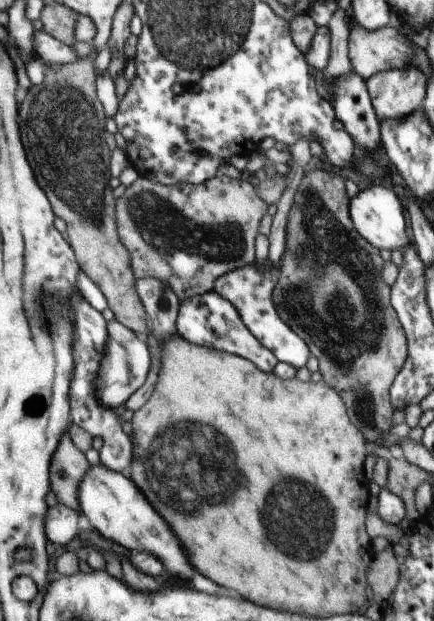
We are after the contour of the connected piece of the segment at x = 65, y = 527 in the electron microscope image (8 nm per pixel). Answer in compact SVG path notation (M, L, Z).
M61 504L47 510L47 540L52 544L67 544L77 534L77 512Z

